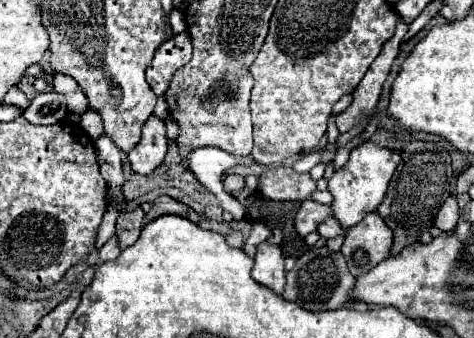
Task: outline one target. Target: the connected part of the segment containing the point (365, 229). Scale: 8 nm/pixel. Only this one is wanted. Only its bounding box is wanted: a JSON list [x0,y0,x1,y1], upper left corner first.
[342,213,392,277]

